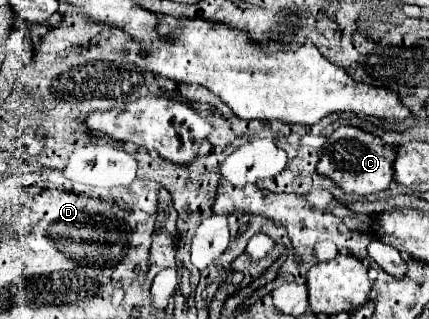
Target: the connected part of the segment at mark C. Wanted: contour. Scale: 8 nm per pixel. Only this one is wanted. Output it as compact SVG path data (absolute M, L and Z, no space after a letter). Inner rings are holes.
M340 126L336 132L328 136L326 150L322 150L318 172L334 180L344 192L354 192L360 196L382 192L390 188L394 180L394 160L396 148L382 142L378 136L356 128L356 126Z

